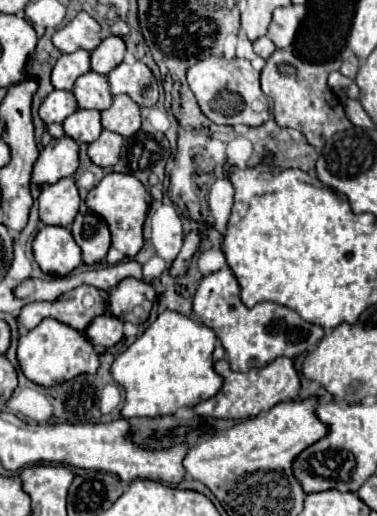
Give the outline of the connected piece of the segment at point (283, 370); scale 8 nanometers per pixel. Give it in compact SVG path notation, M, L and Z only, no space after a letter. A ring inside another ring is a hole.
M279 357L273 363L259 367L259 369L249 369L247 373L235 373L229 369L229 363L225 359L217 361L213 365L215 373L223 377L223 387L219 389L217 395L213 395L207 401L201 401L199 405L193 407L193 411L199 417L213 417L213 419L249 419L257 417L259 413L269 411L273 405L295 399L299 395L299 375L293 367L293 361L289 357Z

